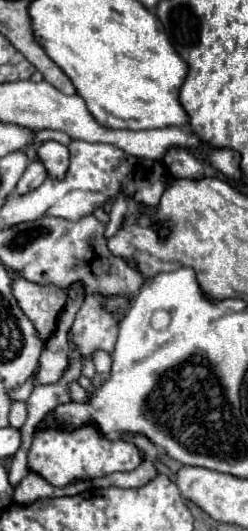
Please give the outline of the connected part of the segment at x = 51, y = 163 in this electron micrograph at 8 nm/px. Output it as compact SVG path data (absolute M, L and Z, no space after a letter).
M44 141L38 147L38 159L44 163L48 177L64 177L68 171L68 147L58 141Z

